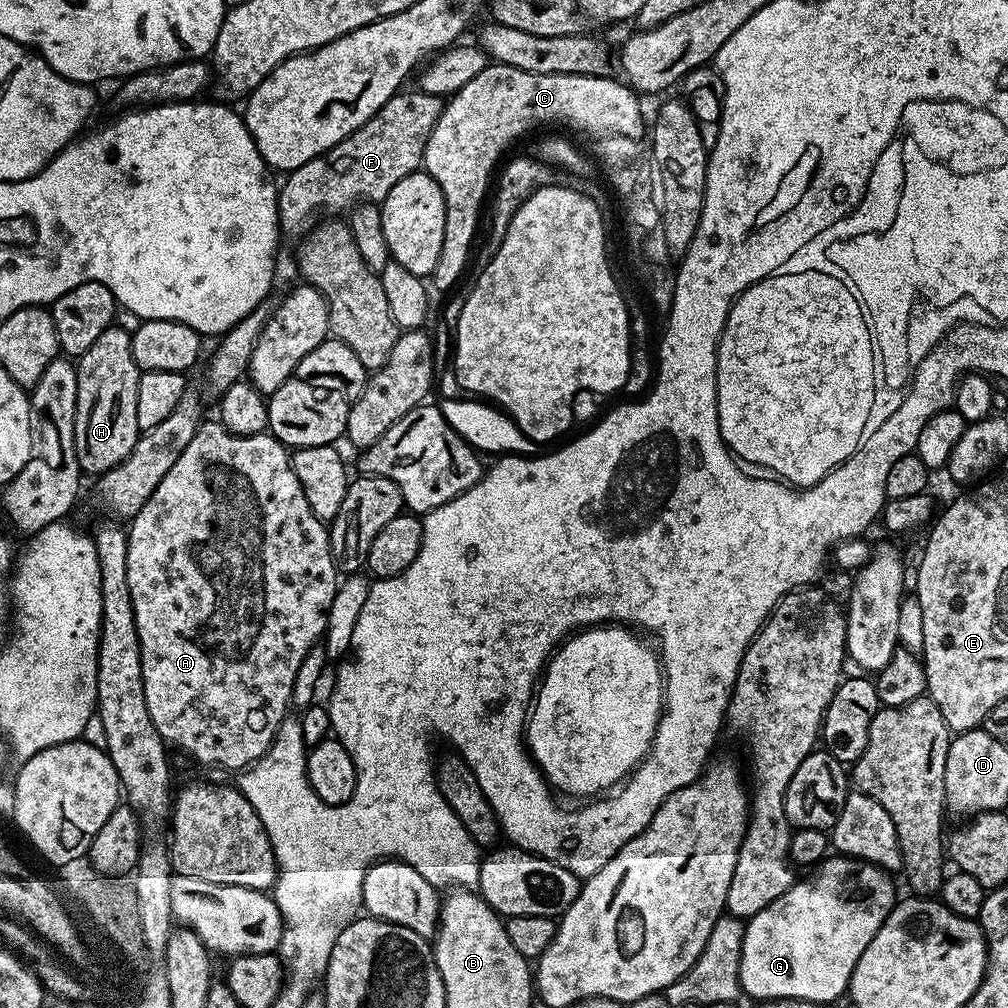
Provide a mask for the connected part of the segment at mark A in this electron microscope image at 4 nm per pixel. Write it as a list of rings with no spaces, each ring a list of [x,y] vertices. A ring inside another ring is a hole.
[[[205,419],[199,430],[190,438],[190,446],[182,450],[178,462],[170,466],[166,478],[158,482],[158,488],[146,506],[131,517],[127,525],[128,549],[126,550],[126,582],[130,586],[130,598],[134,606],[134,622],[140,643],[142,662],[142,686],[146,694],[146,710],[163,738],[165,745],[181,748],[200,764],[213,764],[216,768],[243,770],[255,764],[266,754],[275,740],[280,723],[289,715],[291,692],[298,668],[307,652],[323,637],[328,624],[328,607],[334,602],[338,569],[332,560],[332,542],[325,521],[318,519],[303,494],[302,484],[292,469],[289,449],[267,431],[253,436],[236,436],[220,423],[219,419]]]

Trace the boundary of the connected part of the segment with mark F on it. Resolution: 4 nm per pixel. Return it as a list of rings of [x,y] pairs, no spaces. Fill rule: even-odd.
[[[408,91],[397,92],[374,118],[338,142],[338,146],[287,173],[285,180],[288,181],[278,188],[281,237],[299,241],[316,227],[317,218],[343,213],[357,201],[383,202],[402,178],[423,165],[426,142],[442,114],[445,101],[434,94]]]

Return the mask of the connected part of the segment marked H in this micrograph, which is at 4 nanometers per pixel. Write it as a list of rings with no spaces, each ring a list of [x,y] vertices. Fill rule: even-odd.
[[[117,326],[106,329],[75,361],[78,402],[74,414],[74,442],[81,473],[99,478],[134,450],[141,436],[138,426],[138,382],[141,370],[134,362],[132,334]]]

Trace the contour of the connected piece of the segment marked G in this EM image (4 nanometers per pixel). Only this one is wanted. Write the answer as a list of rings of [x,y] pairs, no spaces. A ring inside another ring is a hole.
[[[832,854],[821,860],[813,872],[816,873],[809,880],[797,879],[786,894],[758,910],[758,914],[745,923],[740,960],[740,991],[745,997],[753,996],[757,1002],[809,1000],[821,1006],[828,1006],[840,995],[843,997],[854,974],[854,966],[858,958],[862,958],[862,950],[870,946],[874,934],[878,934],[897,902],[893,877],[883,868],[867,864],[864,860]]]

